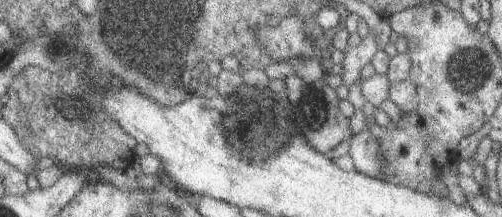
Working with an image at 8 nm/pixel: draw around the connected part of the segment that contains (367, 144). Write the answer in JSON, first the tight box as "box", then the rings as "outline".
{"box":[348,129,384,179],"outline":[[[365,129],[352,134],[348,139],[348,144],[350,144],[348,154],[354,162],[357,172],[376,179],[384,176],[382,174],[384,172],[384,164],[380,160],[378,142],[376,142],[376,138],[368,130]]]}

